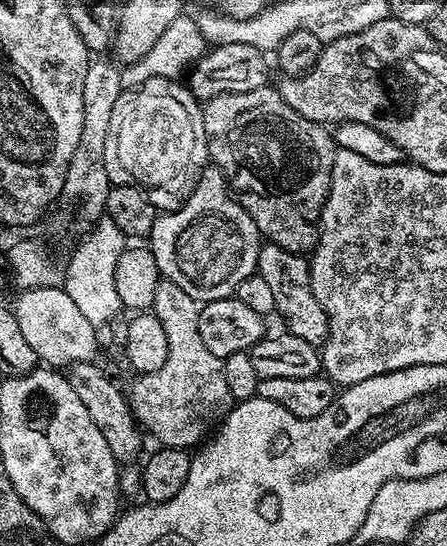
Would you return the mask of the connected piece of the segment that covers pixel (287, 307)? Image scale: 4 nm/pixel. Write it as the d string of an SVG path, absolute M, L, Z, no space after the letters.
M272 244L262 245L257 261L257 273L267 280L267 288L271 288L273 308L276 317L285 321L284 329L290 334L299 336L299 340L307 340L307 344L320 347L327 333L327 323L323 306L315 300L315 292L311 292L309 283L309 258L293 254Z

